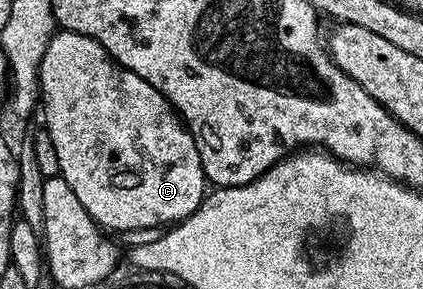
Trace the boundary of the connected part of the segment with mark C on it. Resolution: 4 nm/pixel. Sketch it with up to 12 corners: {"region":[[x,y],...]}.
{"region":[[95,38],[39,64],[59,175],[103,231],[208,193],[174,107]]}

